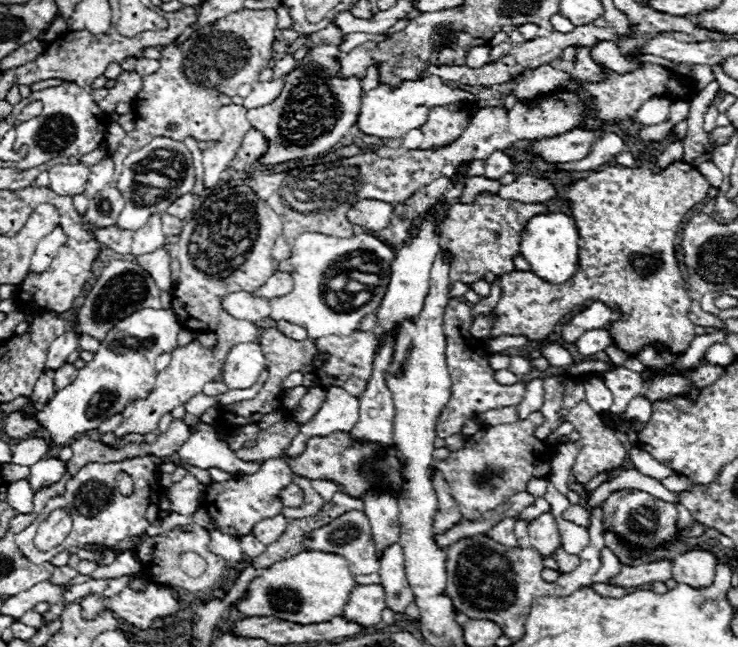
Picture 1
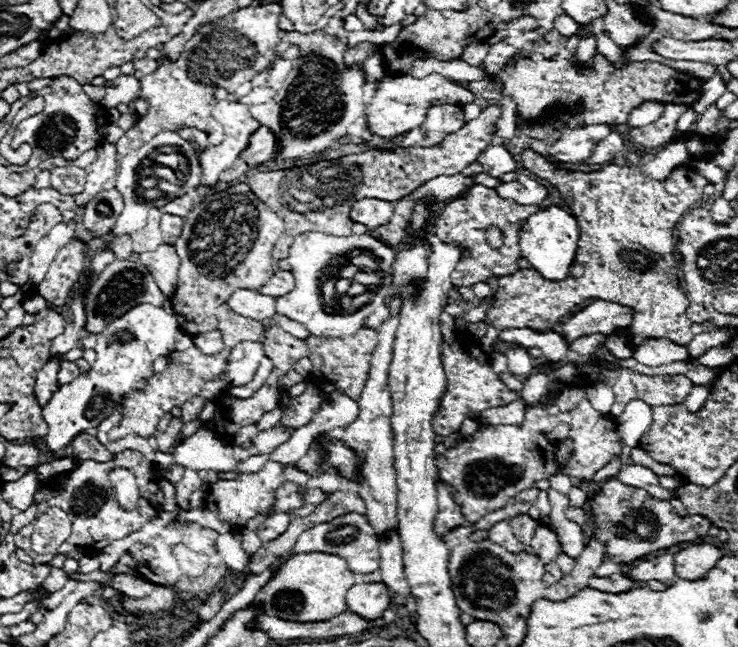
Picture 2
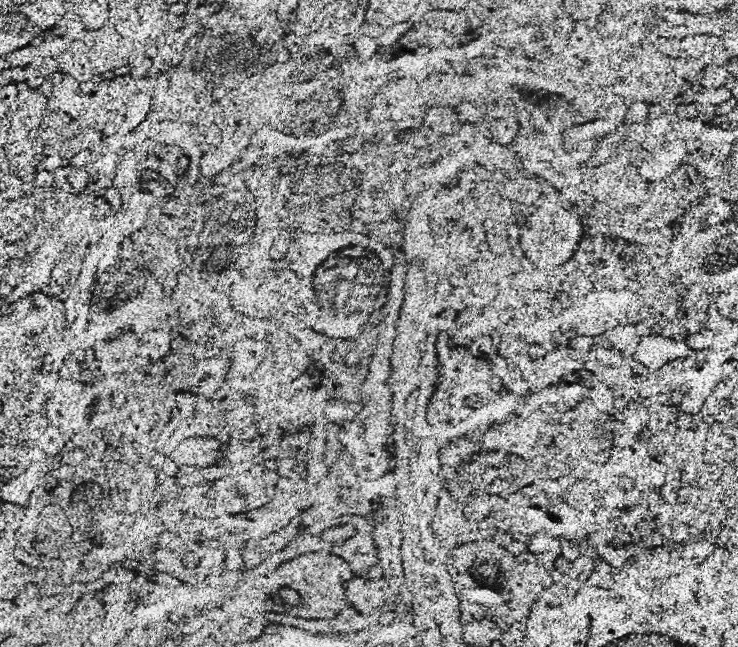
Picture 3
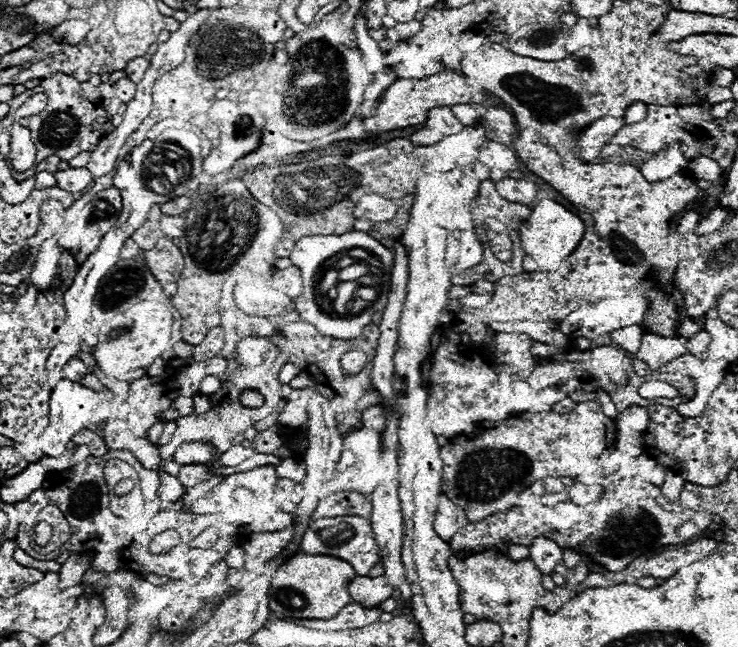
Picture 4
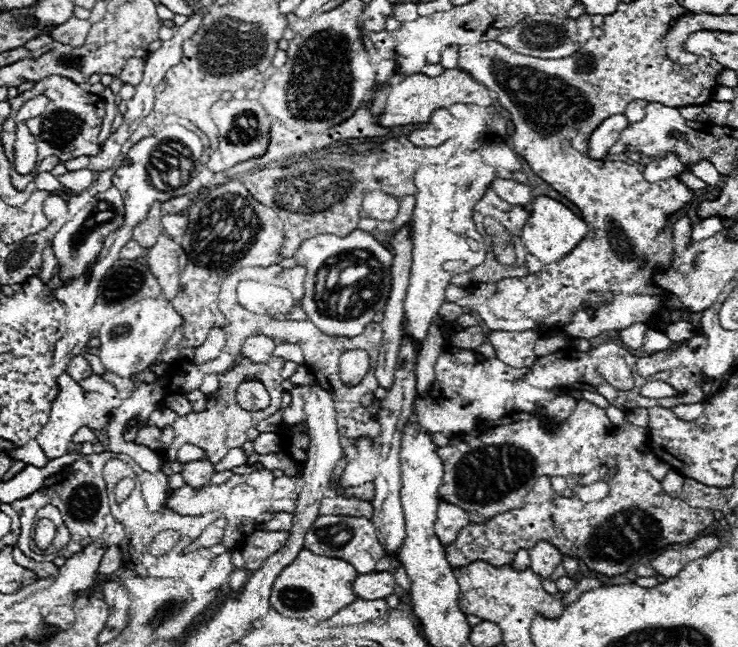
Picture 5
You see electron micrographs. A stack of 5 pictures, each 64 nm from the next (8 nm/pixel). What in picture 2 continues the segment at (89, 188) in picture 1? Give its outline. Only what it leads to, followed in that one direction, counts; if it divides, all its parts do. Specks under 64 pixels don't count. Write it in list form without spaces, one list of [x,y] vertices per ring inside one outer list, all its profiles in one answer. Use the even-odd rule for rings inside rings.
[[[102,142],[96,150],[98,150],[98,160],[86,168],[88,178],[84,192],[78,194],[78,204],[88,202],[88,198],[94,198],[104,188],[104,182],[116,176],[116,146]]]

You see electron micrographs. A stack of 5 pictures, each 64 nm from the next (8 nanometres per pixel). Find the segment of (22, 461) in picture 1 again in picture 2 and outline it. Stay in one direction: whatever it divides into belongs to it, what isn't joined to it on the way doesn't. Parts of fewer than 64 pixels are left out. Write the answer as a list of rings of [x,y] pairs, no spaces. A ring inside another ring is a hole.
[[[20,442],[20,444],[6,444],[6,456],[4,456],[4,464],[12,466],[12,468],[32,468],[38,464],[38,446],[34,442]]]

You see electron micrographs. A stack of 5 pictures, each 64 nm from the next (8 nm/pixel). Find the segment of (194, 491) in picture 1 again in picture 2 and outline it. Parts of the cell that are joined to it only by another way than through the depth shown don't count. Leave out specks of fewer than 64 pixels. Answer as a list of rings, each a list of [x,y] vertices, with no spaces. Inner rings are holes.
[[[186,468],[184,470],[184,476],[178,484],[174,484],[174,492],[176,492],[176,504],[180,510],[188,510],[188,500],[190,500],[190,494],[194,490],[198,490],[202,486],[202,480],[200,476],[196,474],[196,470],[192,468]]]

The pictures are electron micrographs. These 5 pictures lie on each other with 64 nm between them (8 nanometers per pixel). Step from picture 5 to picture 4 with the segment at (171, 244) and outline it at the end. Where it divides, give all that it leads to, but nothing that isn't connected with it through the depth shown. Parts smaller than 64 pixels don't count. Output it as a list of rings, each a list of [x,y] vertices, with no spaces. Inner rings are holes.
[[[160,238],[156,248],[144,252],[144,258],[146,258],[146,266],[160,282],[164,294],[174,296],[178,288],[178,276],[184,268],[184,256],[180,248],[172,240]]]

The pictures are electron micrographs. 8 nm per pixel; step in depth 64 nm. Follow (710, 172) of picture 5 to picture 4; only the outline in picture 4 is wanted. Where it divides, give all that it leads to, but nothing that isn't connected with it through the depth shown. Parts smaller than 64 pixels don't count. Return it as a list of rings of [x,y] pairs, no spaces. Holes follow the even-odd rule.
[[[706,156],[688,162],[688,172],[698,180],[708,180],[708,182],[714,182],[716,178],[722,176],[720,166],[712,158],[706,158]]]

